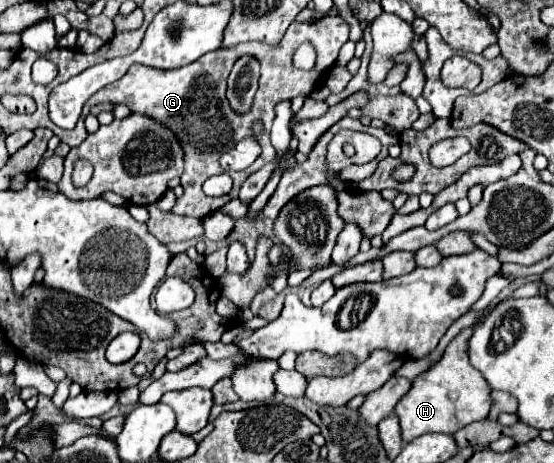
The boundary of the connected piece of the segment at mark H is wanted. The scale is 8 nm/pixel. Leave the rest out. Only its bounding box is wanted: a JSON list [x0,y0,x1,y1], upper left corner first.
[395,329,491,443]

